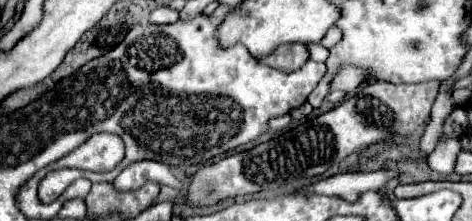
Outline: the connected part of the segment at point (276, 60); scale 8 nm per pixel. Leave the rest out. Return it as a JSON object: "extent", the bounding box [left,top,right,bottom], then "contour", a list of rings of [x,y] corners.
{"extent":[262,43,310,73],"contour":[[[286,43],[282,47],[276,47],[274,53],[262,61],[274,69],[290,73],[290,71],[300,69],[308,61],[308,57],[310,57],[310,51],[306,43]]]}

